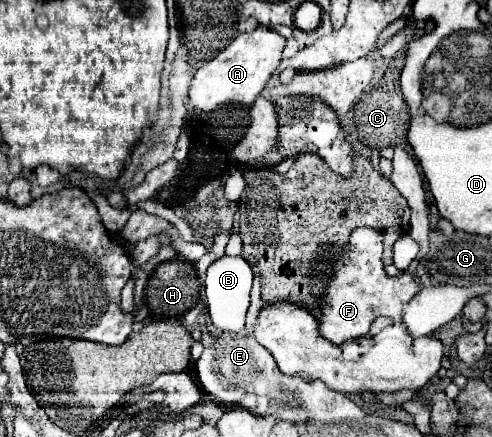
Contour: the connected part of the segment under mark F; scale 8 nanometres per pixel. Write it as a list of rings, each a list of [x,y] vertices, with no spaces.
[[[356,228],[350,234],[350,242],[346,250],[330,252],[332,260],[332,278],[324,290],[320,302],[318,328],[320,336],[330,340],[332,344],[344,344],[354,338],[362,338],[368,334],[370,324],[378,316],[390,316],[392,320],[402,320],[402,308],[416,296],[420,284],[408,272],[398,276],[388,276],[382,264],[382,236],[374,228]]]

